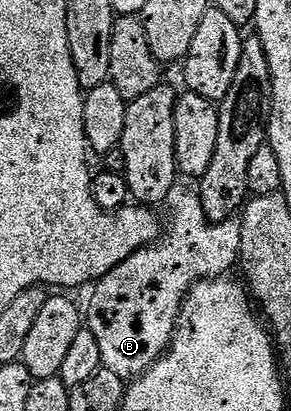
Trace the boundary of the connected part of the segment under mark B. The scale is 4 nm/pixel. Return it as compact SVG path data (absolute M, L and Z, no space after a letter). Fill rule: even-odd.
M197 197L186 198L174 210L175 226L168 230L168 237L161 244L155 244L126 261L124 270L126 278L118 282L118 286L106 286L98 294L98 299L90 306L90 323L88 329L95 337L100 348L102 366L125 380L137 380L164 357L176 337L180 319L184 310L174 306L169 310L166 301L170 294L166 290L193 291L203 280L218 280L234 265L239 265L242 257L242 231L234 224L215 224L204 212L201 201Z

